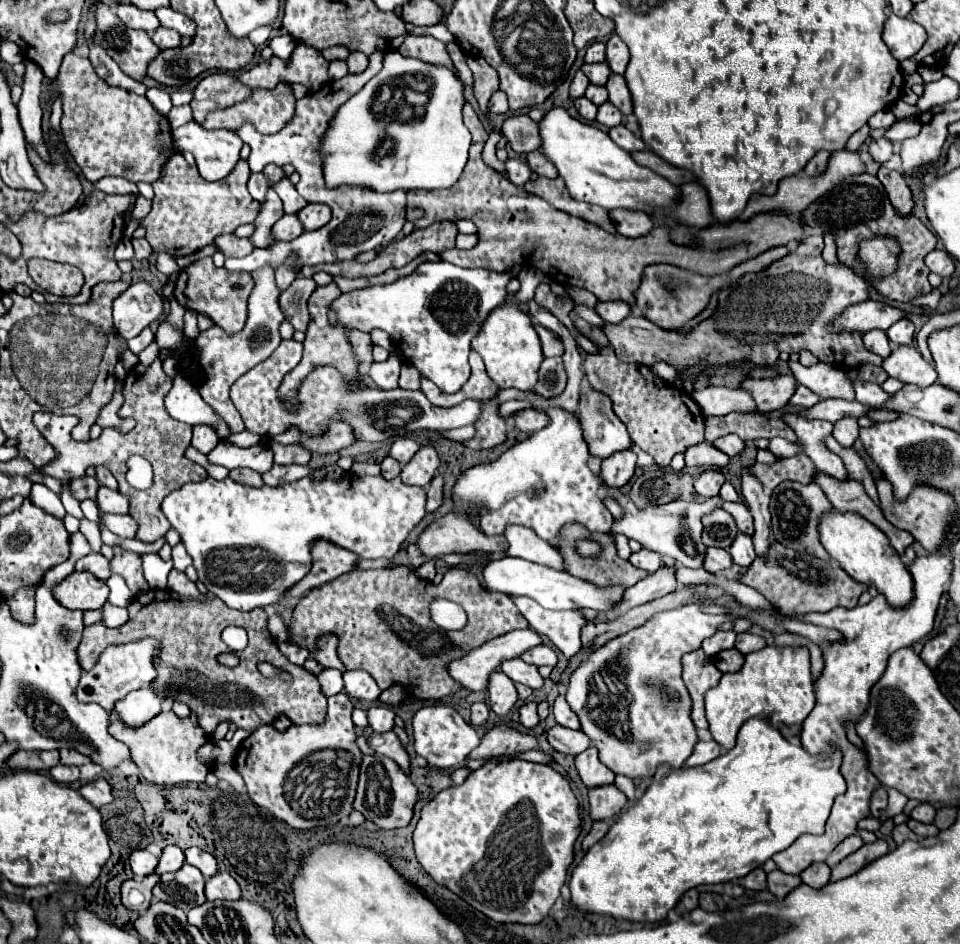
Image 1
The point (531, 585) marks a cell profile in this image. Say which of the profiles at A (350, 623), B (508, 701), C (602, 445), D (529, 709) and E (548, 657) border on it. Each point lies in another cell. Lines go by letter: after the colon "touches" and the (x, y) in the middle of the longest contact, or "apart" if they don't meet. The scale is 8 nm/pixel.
A: touches (498, 592)
B: apart
C: apart
D: apart
E: apart

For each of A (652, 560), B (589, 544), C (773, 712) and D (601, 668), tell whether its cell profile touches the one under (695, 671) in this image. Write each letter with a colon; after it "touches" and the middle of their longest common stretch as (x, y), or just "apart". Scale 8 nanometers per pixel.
A: apart
B: apart
C: touches (704, 701)
D: touches (686, 686)

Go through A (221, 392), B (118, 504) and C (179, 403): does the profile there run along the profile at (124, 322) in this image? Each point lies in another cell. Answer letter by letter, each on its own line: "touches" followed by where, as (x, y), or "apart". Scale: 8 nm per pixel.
A: apart
B: apart
C: apart

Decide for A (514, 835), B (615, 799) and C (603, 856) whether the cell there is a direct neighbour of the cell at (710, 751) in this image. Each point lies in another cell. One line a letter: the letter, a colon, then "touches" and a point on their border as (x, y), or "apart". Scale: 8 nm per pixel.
A: apart
B: apart
C: touches (703, 764)

